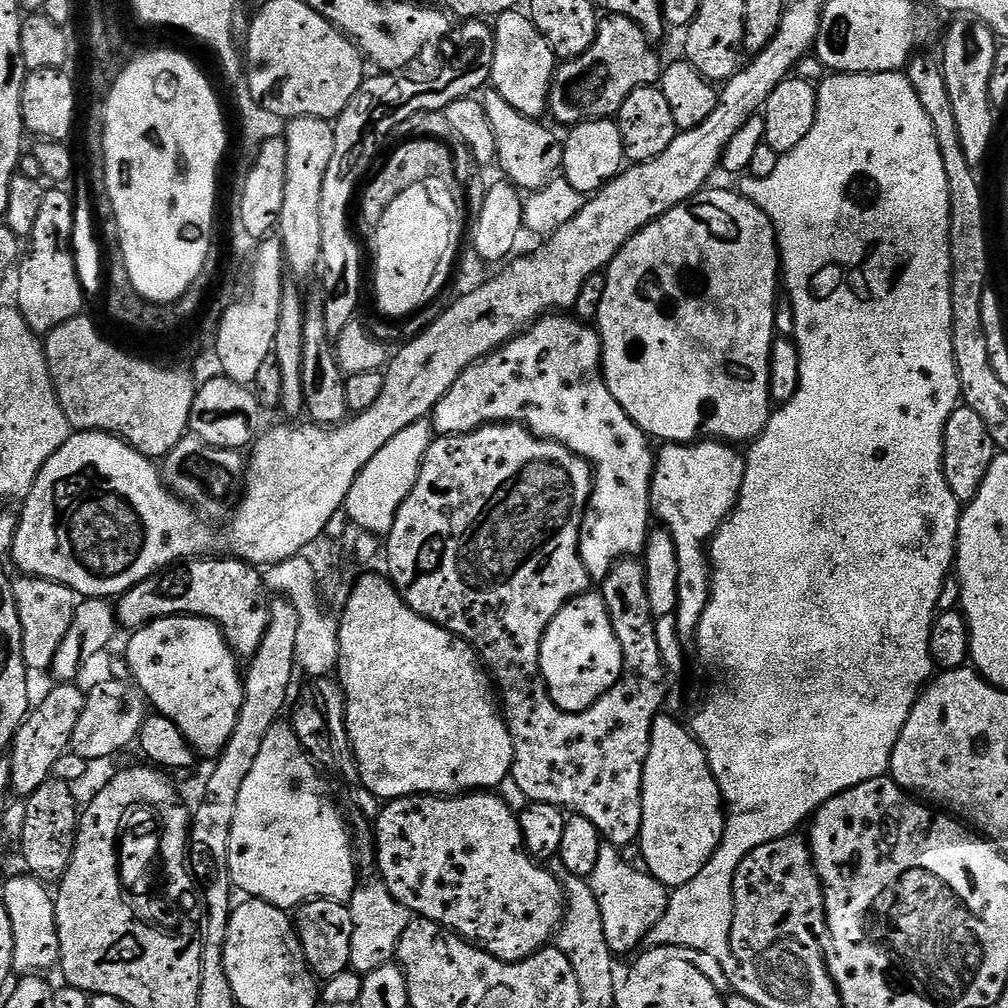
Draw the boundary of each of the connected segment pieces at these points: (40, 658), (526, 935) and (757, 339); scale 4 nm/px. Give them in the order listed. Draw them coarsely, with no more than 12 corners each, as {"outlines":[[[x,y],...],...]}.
{"outlines":[[[23,574],[12,593],[29,673],[47,673],[78,597]],[[491,791],[374,823],[402,906],[496,960],[564,919],[559,879]],[[697,192],[600,296],[602,375],[653,441],[774,411],[772,219]]]}

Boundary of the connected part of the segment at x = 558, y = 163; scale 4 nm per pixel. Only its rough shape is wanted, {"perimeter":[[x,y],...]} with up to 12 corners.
{"perimeter":[[502,94],[482,99],[498,168],[517,189],[561,171],[561,141]]}

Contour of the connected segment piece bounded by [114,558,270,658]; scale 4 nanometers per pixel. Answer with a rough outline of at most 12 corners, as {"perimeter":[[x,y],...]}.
{"perimeter":[[193,558],[114,604],[119,627],[167,616],[219,626],[237,657],[270,600],[243,560]]}

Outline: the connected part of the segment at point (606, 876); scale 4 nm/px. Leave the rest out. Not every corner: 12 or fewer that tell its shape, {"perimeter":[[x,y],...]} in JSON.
{"perimeter":[[601,843],[588,881],[615,955],[666,912],[667,885]]}

